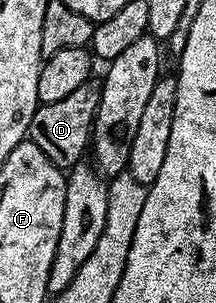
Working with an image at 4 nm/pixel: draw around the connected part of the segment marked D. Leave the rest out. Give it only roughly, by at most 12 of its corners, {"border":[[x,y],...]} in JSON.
{"border":[[100,85],[40,104],[29,139],[58,168],[88,155]]}

